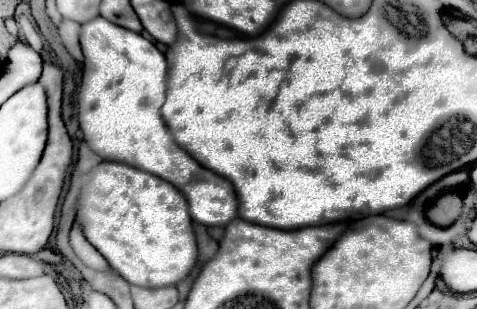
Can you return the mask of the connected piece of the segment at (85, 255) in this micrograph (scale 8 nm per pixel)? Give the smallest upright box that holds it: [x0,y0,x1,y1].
[70,222,110,270]

